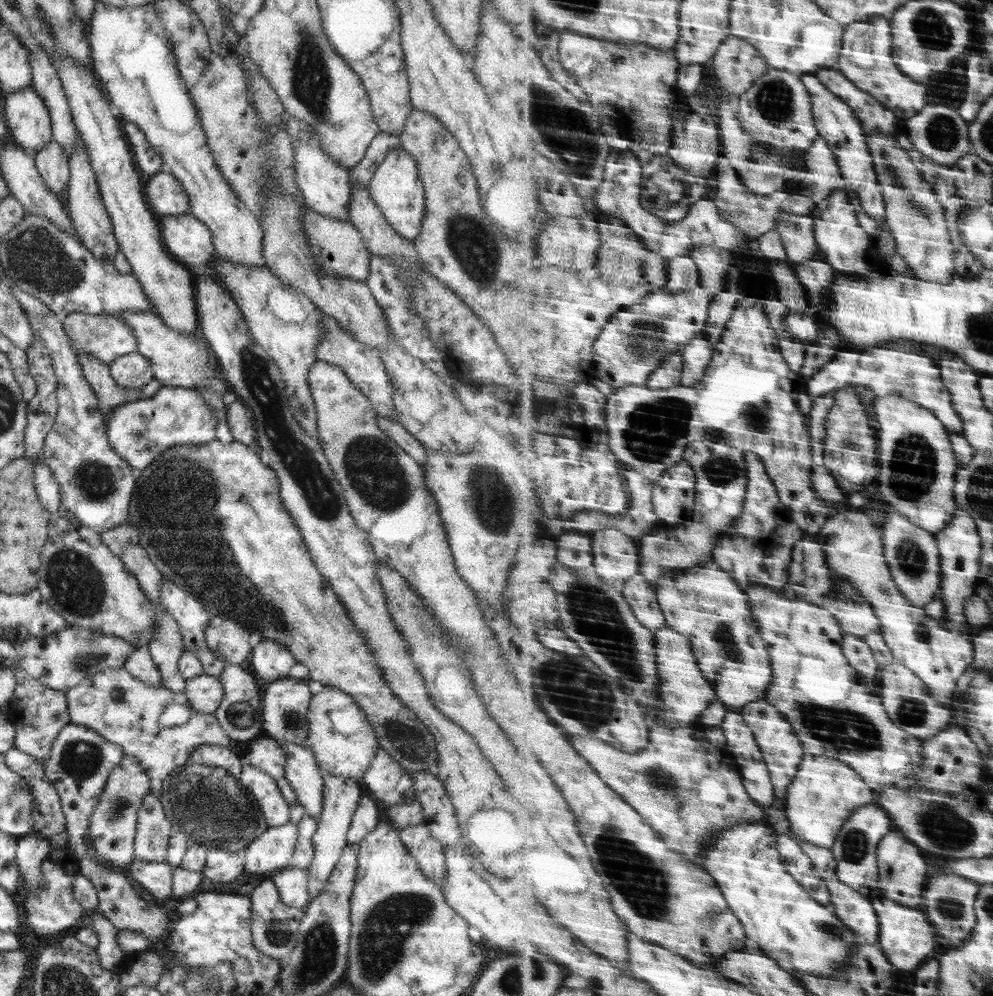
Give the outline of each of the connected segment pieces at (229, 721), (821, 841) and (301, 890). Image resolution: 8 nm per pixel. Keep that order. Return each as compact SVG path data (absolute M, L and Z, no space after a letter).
M229 663L219 674L219 681L223 684L224 696L219 707L213 712L222 730L234 742L246 742L264 734L262 728L261 699L262 689L257 677L247 665Z
M807 754L803 766L796 784L789 788L787 801L791 832L815 846L834 849L836 839L851 816L859 808L874 802L876 796L864 778L860 774L856 776L852 765L842 760Z
M286 867L275 872L271 880L286 906L304 910L312 899L308 893L308 878L308 870Z

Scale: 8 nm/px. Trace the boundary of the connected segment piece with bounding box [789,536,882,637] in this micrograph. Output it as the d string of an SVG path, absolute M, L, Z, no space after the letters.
M808 536L795 546L789 571L789 586L792 593L797 598L812 601L814 604L828 609L835 617L838 616L837 619L843 625L846 633L865 637L882 632L882 624L880 624L882 620L875 611L874 604L851 583L851 580L847 580L847 577L831 568L830 560L827 560L826 545L817 537Z

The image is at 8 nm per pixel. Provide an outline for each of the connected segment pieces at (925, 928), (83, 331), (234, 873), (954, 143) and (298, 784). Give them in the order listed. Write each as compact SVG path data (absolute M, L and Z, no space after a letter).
M878 898L878 900L874 900L874 906L876 906L876 911L882 922L879 942L888 955L889 961L895 964L898 972L919 969L922 964L926 965L938 946L938 929L932 926L928 914L918 908L898 904L894 900Z
M70 313L63 321L64 332L68 335L71 349L77 354L84 350L95 356L100 363L110 365L123 354L137 351L137 340L131 328L118 316Z
M209 849L202 875L212 882L233 882L244 872L239 854L225 849Z
M929 104L914 118L903 124L903 130L912 139L918 150L927 157L933 158L938 164L956 164L960 158L974 152L971 141L971 125L956 108L944 104Z
M286 741L280 743L286 757L283 777L294 789L305 814L317 820L323 809L323 772L310 749Z

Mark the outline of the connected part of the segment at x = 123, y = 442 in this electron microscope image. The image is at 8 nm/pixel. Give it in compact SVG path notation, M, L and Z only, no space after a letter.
M164 386L152 397L116 405L105 423L110 445L136 472L175 445L204 445L215 440L218 425L214 411L195 388Z

